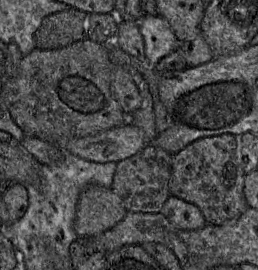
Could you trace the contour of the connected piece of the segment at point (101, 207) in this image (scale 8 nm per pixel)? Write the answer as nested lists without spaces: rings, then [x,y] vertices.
[[[89,185],[79,195],[74,230],[78,238],[94,237],[118,224],[127,212],[112,188]]]

